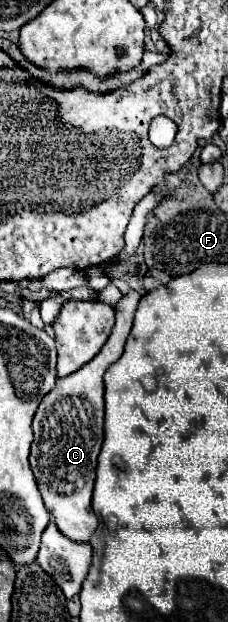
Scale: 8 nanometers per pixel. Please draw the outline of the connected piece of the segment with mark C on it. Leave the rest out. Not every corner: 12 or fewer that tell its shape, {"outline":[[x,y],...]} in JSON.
{"outline":[[140,294],[116,308],[104,350],[58,378],[34,416],[32,462],[58,530],[90,542],[104,376]]}

